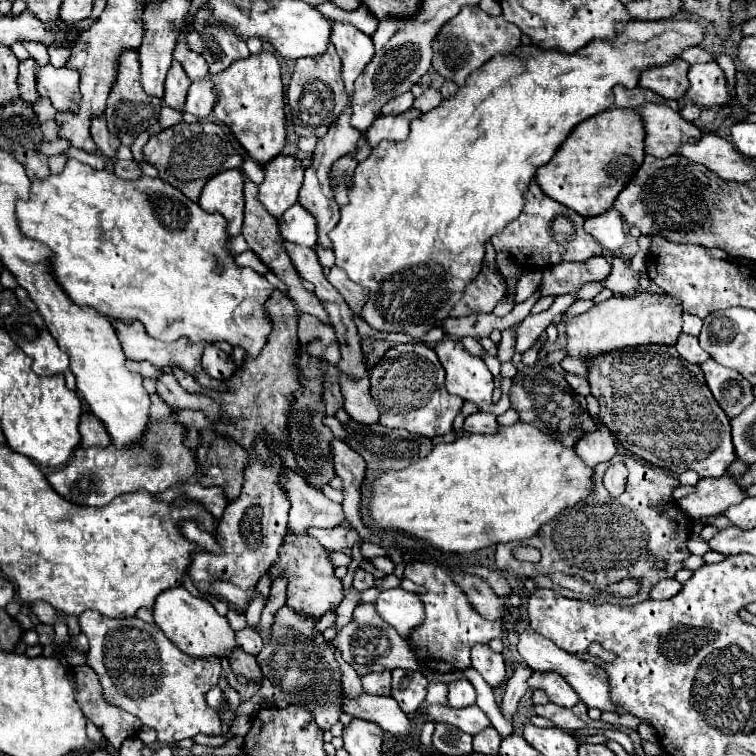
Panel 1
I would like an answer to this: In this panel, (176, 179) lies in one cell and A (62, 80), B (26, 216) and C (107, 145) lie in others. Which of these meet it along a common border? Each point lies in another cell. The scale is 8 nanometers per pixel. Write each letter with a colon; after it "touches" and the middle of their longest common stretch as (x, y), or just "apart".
A: apart
B: touches (177, 189)
C: apart

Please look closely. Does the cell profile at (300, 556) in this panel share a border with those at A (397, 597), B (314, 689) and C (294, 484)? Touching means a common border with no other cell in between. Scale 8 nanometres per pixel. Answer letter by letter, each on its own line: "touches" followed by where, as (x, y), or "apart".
A: apart
B: touches (301, 611)
C: touches (295, 533)

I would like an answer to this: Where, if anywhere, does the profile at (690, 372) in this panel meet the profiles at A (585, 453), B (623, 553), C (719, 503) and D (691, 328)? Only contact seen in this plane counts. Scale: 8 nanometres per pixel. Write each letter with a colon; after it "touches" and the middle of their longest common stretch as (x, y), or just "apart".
A: touches (610, 432)
B: touches (652, 464)
C: touches (713, 477)
D: apart

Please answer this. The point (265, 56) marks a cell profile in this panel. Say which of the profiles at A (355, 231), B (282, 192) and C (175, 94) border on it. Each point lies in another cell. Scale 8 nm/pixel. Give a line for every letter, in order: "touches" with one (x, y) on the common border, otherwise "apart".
A: apart
B: touches (272, 159)
C: apart

